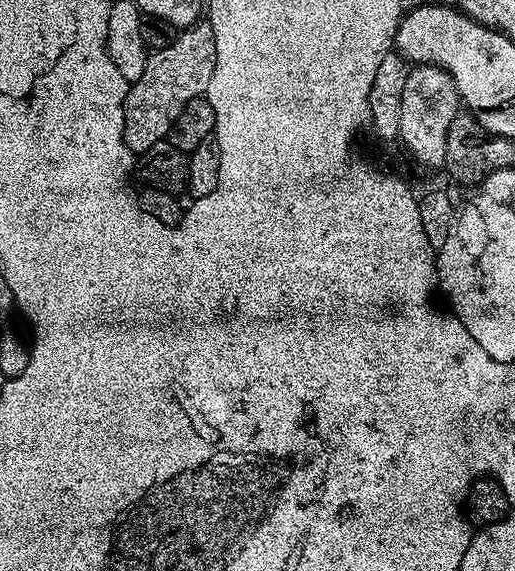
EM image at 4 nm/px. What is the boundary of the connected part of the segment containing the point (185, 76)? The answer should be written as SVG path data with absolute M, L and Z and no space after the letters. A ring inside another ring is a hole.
M206 20L181 29L166 48L149 53L142 76L129 85L124 101L124 139L133 155L142 155L146 148L154 148L154 144L165 141L174 120L178 120L178 112L182 112L190 100L207 95L215 63L216 41L212 25Z

